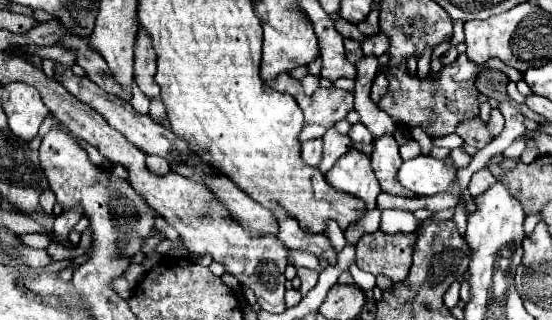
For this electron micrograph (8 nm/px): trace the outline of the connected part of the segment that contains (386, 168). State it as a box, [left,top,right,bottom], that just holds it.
[371,134,415,196]

